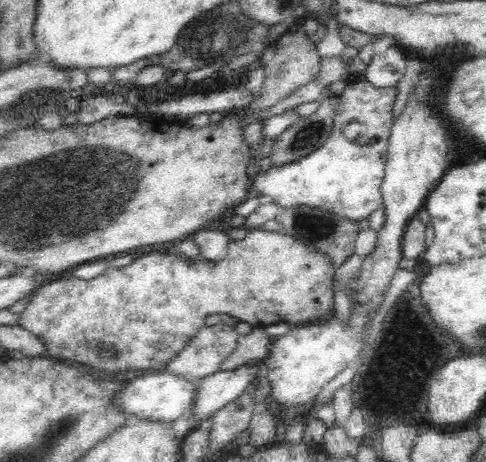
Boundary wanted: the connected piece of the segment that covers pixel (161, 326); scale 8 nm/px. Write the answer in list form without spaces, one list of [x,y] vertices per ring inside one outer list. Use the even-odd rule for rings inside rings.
[[[260,227],[249,229],[242,240],[231,240],[227,256],[216,262],[208,262],[200,258],[185,259],[175,254],[147,254],[147,256],[137,258],[135,262],[130,262],[123,268],[107,268],[101,276],[97,276],[92,280],[81,280],[72,277],[69,280],[57,280],[51,282],[51,284],[45,284],[45,286],[41,285],[29,296],[26,308],[18,314],[20,317],[16,325],[28,330],[42,340],[46,348],[46,351],[42,354],[43,358],[57,358],[85,365],[96,371],[101,371],[103,375],[126,376],[132,373],[149,371],[150,369],[165,369],[167,362],[187,346],[187,342],[195,336],[200,328],[206,326],[204,320],[210,314],[229,314],[241,322],[249,322],[254,327],[264,328],[270,324],[279,324],[279,322],[298,327],[299,325],[308,325],[327,319],[334,314],[334,272],[336,268],[337,266],[334,265],[330,256],[323,254],[318,248],[309,246],[290,234],[269,232]]]

